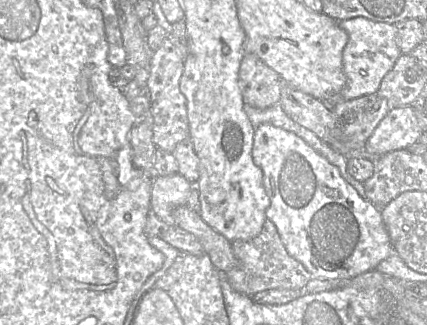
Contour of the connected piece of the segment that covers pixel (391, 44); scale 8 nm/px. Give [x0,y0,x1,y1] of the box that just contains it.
[335,16,402,101]

